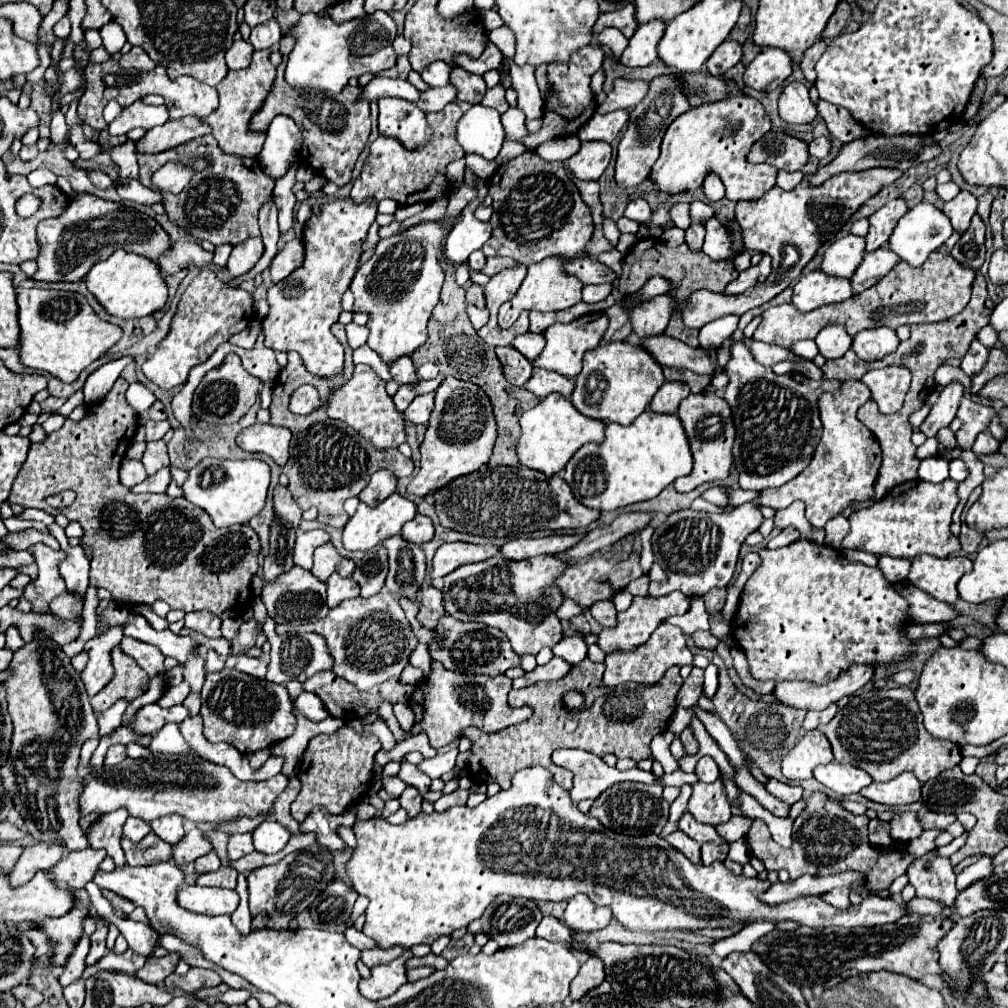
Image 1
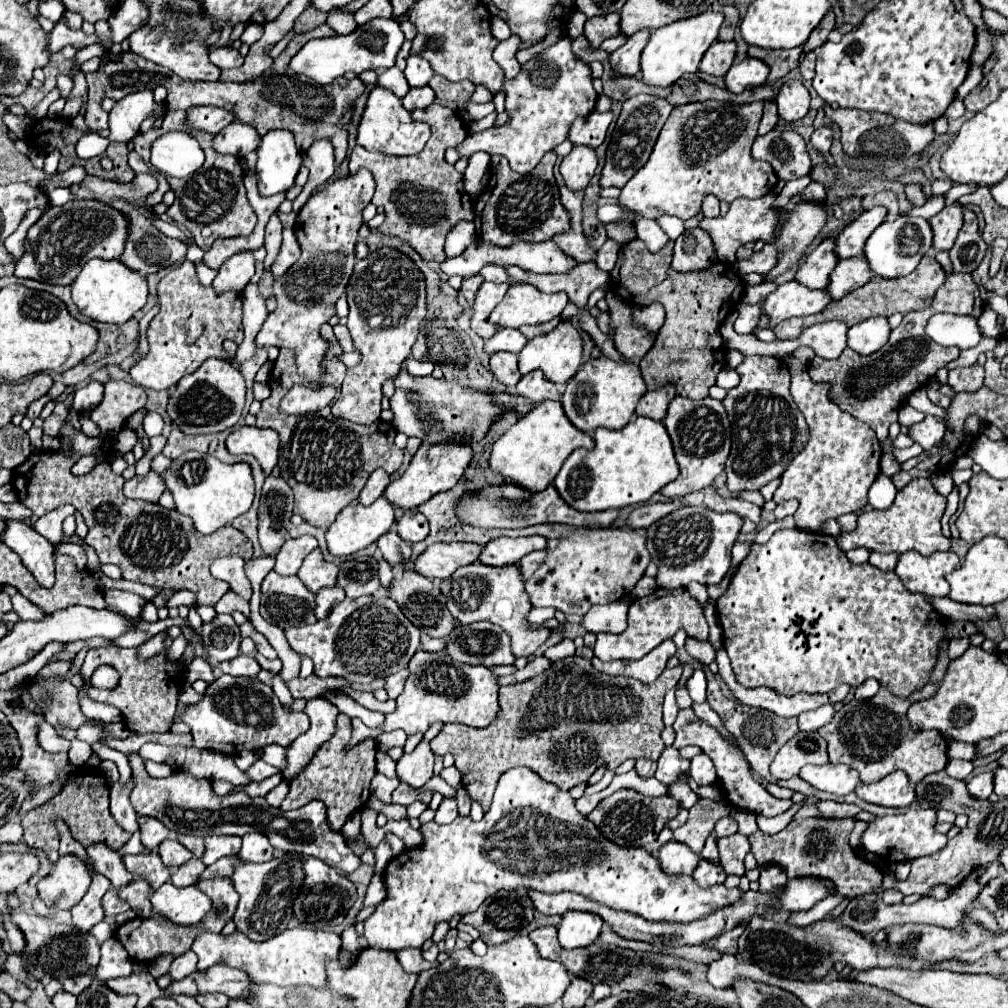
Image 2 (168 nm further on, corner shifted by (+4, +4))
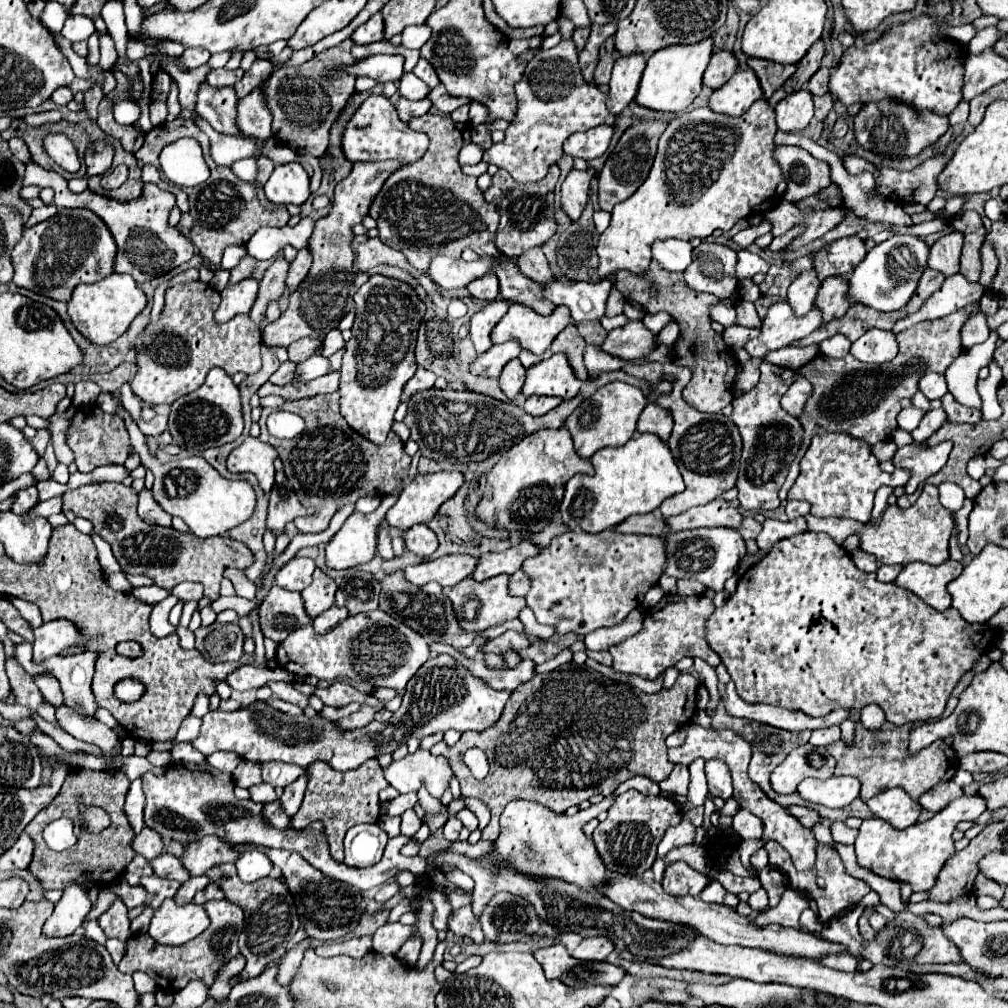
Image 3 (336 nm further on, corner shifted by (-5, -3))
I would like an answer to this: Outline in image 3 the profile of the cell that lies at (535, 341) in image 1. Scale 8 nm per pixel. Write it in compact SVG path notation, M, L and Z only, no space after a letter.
M510 339L506 343L500 345L492 345L488 349L488 353L478 355L478 359L472 363L472 371L476 375L488 375L488 377L496 377L504 365L508 361L512 361L514 357L518 357L522 351L522 345L518 343L518 339Z

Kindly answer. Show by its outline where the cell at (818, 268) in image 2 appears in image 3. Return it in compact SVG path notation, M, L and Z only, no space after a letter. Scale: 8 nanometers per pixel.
M814 267L810 271L802 271L792 281L792 285L788 289L788 301L792 303L796 315L804 315L814 307L820 285L822 285L822 281L818 279L818 271Z

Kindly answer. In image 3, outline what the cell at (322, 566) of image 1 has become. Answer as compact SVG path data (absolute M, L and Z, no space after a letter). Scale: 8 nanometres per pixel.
M322 569L314 571L312 583L302 591L304 607L312 619L326 611L328 607L334 605L334 593L336 593L336 583L332 577L328 577Z

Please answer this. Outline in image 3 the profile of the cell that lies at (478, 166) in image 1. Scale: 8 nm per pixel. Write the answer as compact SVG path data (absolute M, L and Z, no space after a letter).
M560 41L560 45L552 47L550 51L536 55L528 63L526 75L520 83L516 83L514 91L516 91L516 99L518 99L516 115L506 129L504 141L496 143L488 151L484 151L484 161L494 163L500 169L506 169L518 183L534 183L534 181L544 179L550 165L554 165L564 155L562 145L572 133L584 131L584 129L590 129L590 127L596 127L602 123L612 125L616 121L616 117L606 109L606 95L596 85L584 81L580 67L578 67L578 51L572 41Z

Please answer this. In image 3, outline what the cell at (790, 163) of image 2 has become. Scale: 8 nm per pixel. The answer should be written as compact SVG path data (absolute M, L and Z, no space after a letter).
M776 147L774 159L782 167L788 189L784 193L786 201L800 201L810 197L830 185L830 167L824 161L814 159L802 147Z

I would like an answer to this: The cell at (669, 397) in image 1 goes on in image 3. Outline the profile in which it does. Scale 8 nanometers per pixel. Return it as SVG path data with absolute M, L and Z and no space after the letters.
M648 403L638 419L638 431L640 433L656 433L664 441L672 433L672 415L668 409L662 409L654 403Z

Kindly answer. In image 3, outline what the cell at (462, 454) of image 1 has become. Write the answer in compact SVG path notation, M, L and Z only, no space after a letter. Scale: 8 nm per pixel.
M456 469L450 471L438 471L438 473L418 473L410 483L404 485L402 493L398 495L398 501L392 505L392 509L386 515L386 523L400 529L410 529L416 523L428 523L440 505L456 495L456 491L464 485L464 475Z

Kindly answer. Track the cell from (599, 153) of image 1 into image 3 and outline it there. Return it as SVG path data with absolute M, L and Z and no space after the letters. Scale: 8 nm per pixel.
M588 167L586 171L572 169L562 183L562 209L570 215L572 221L576 221L580 217L580 213L584 211L584 207L588 203L590 181L594 175L596 175L596 171L592 167Z

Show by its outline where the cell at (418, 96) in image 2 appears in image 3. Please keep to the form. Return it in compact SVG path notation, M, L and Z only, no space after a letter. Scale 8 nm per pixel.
M396 97L394 105L396 105L400 119L404 119L404 121L410 121L412 117L420 117L420 115L424 115L432 109L432 103L430 103L428 97L420 99L420 101L408 101L404 97Z

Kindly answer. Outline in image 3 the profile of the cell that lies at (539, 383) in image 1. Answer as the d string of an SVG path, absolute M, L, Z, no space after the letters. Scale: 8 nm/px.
M532 395L524 401L524 409L530 415L544 415L548 411L552 411L554 407L558 407L562 403L560 397L544 397L544 395Z

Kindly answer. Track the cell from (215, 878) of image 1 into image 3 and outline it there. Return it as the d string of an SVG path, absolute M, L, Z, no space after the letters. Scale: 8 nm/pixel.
M228 899L208 901L204 905L204 909L210 917L210 927L204 933L200 933L196 939L192 939L180 947L178 945L160 945L146 933L132 935L126 941L126 953L124 953L122 961L118 963L120 971L124 971L124 973L144 971L148 975L162 977L168 981L168 985L174 991L186 987L192 979L204 979L208 985L212 985L214 977L218 973L218 967L224 961L238 955L238 935L244 927L244 909Z

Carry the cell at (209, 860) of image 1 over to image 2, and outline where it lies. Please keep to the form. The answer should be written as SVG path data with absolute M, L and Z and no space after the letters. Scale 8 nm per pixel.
M191 858L187 864L179 866L179 868L173 872L173 876L171 876L171 884L177 886L177 888L191 886L191 884L195 884L195 882L199 880L199 876L201 876L203 870L205 870L203 862L201 862L199 858Z

